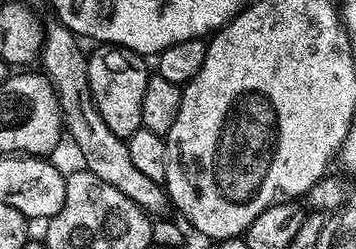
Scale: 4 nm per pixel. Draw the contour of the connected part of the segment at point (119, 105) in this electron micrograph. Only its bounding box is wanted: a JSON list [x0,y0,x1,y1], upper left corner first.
[88,44,150,140]

